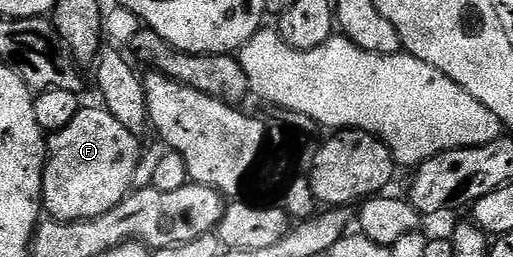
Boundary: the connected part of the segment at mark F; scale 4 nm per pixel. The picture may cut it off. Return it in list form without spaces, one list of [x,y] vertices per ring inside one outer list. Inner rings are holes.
[[[79,107],[72,120],[44,144],[46,165],[42,168],[40,204],[46,207],[45,215],[55,220],[90,220],[111,207],[123,191],[122,179],[128,176],[126,159],[134,142],[136,136],[116,122],[104,107]]]

